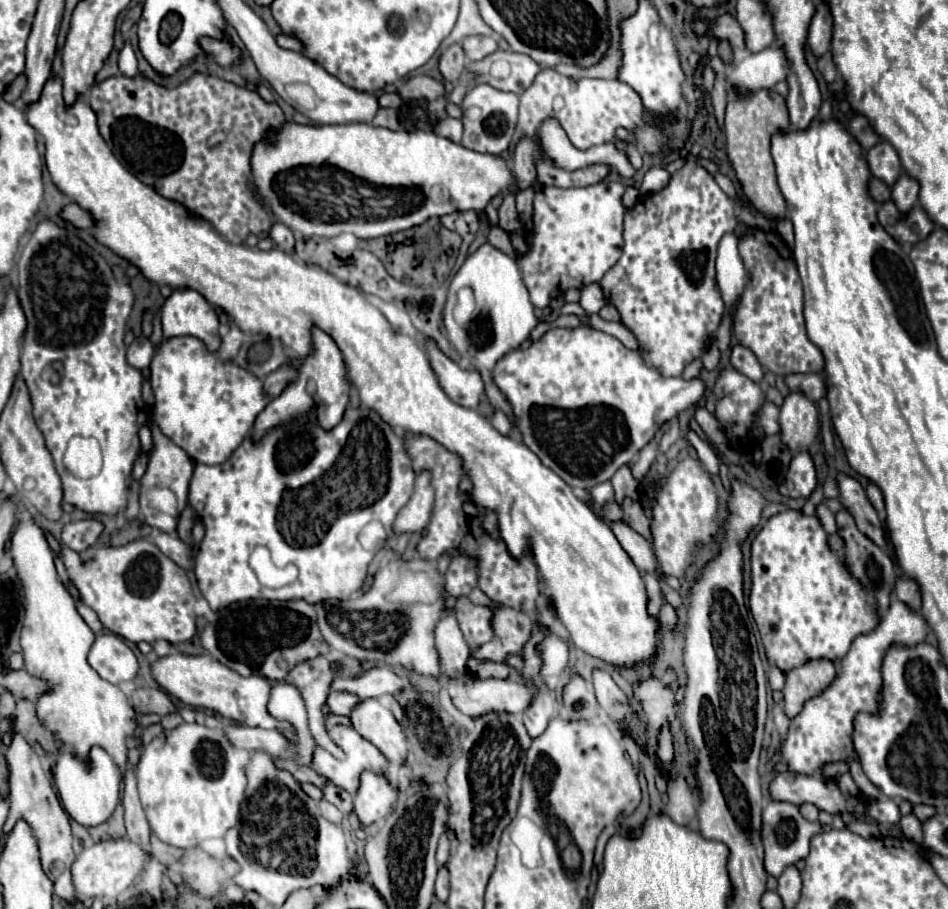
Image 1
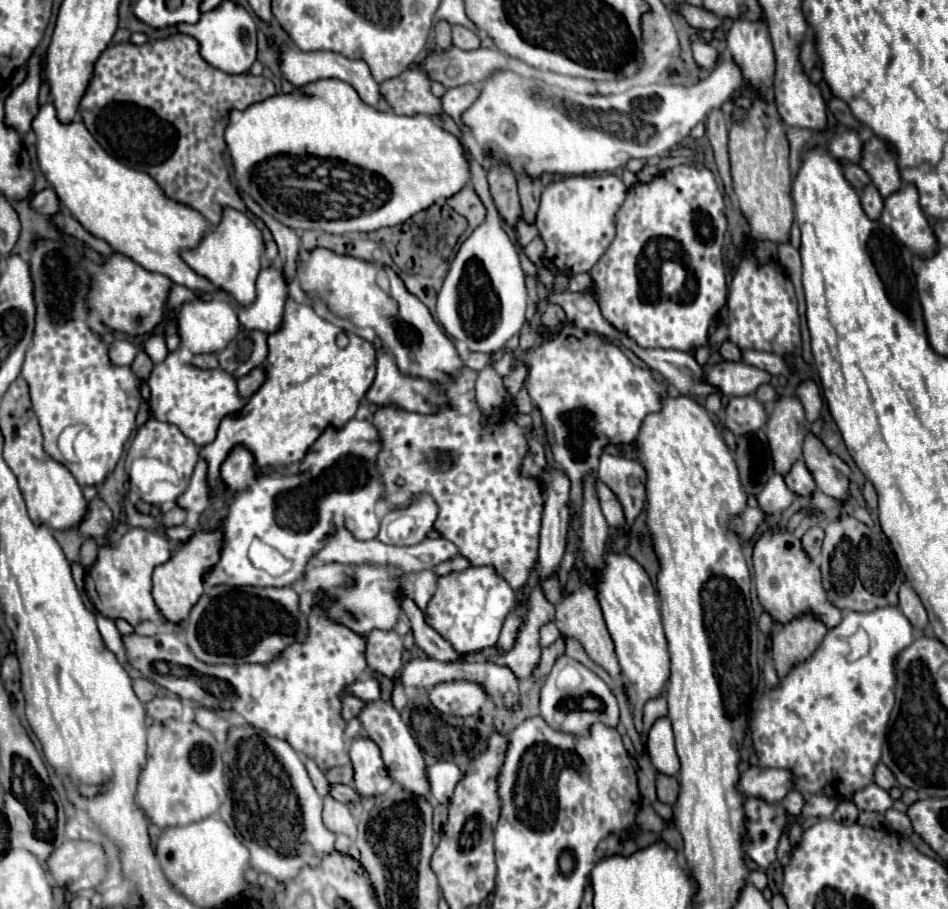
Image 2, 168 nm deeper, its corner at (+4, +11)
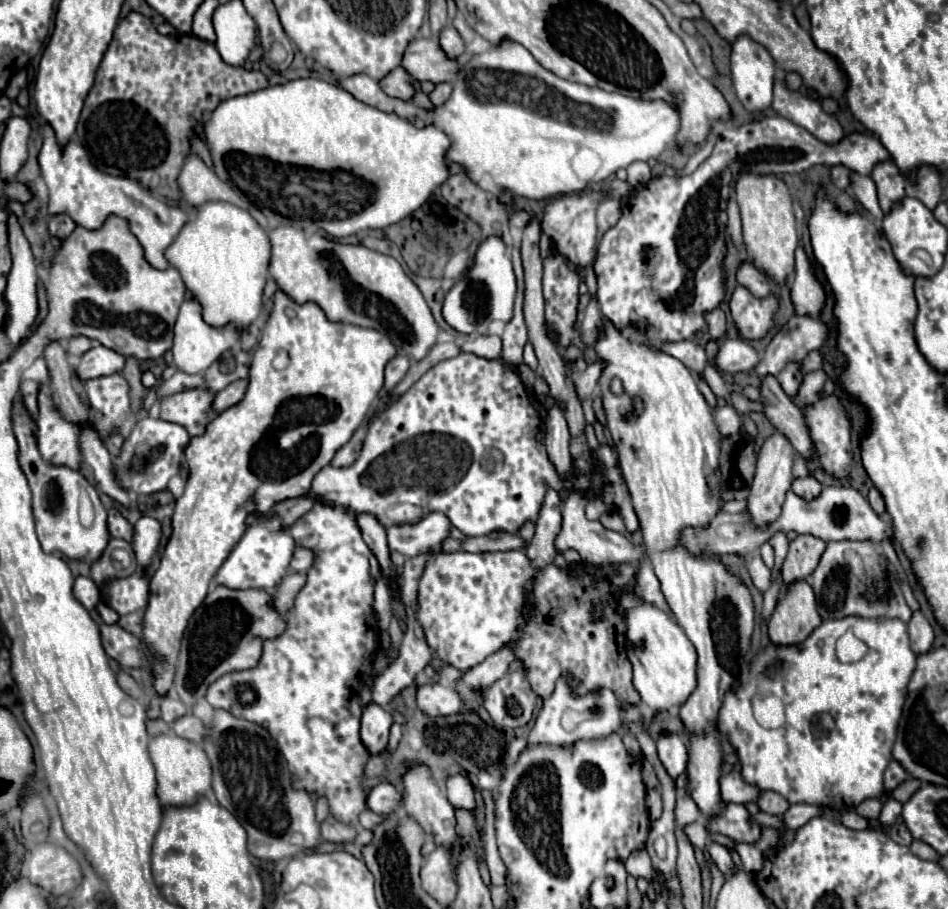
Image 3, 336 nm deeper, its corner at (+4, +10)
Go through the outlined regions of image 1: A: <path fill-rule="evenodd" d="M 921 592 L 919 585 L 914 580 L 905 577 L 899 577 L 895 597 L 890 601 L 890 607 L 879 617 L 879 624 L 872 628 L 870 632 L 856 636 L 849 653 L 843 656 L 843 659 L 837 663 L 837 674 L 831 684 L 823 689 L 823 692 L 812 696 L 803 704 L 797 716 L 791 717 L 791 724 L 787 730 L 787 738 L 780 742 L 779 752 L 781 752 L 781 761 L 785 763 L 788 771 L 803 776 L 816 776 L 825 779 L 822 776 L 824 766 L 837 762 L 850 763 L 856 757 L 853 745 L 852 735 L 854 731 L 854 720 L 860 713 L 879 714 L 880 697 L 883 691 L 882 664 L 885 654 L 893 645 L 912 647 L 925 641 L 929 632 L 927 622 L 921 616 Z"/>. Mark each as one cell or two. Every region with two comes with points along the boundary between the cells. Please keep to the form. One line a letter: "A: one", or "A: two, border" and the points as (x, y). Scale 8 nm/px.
A: two, border (894, 597), (897, 597), (913, 611), (919, 612)

